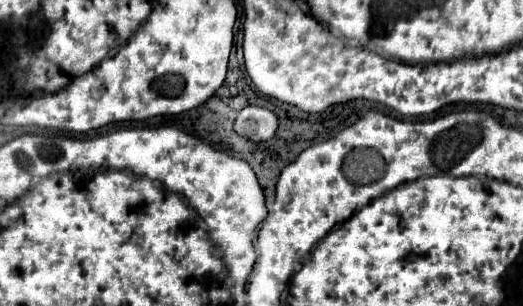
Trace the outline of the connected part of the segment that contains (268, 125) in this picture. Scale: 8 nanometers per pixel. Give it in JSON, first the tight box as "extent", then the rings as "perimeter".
{"extent":[235,106,277,142],"perimeter":[[[245,106],[239,116],[235,118],[235,132],[243,138],[249,138],[253,142],[263,142],[271,140],[277,132],[277,116],[259,106]]]}

